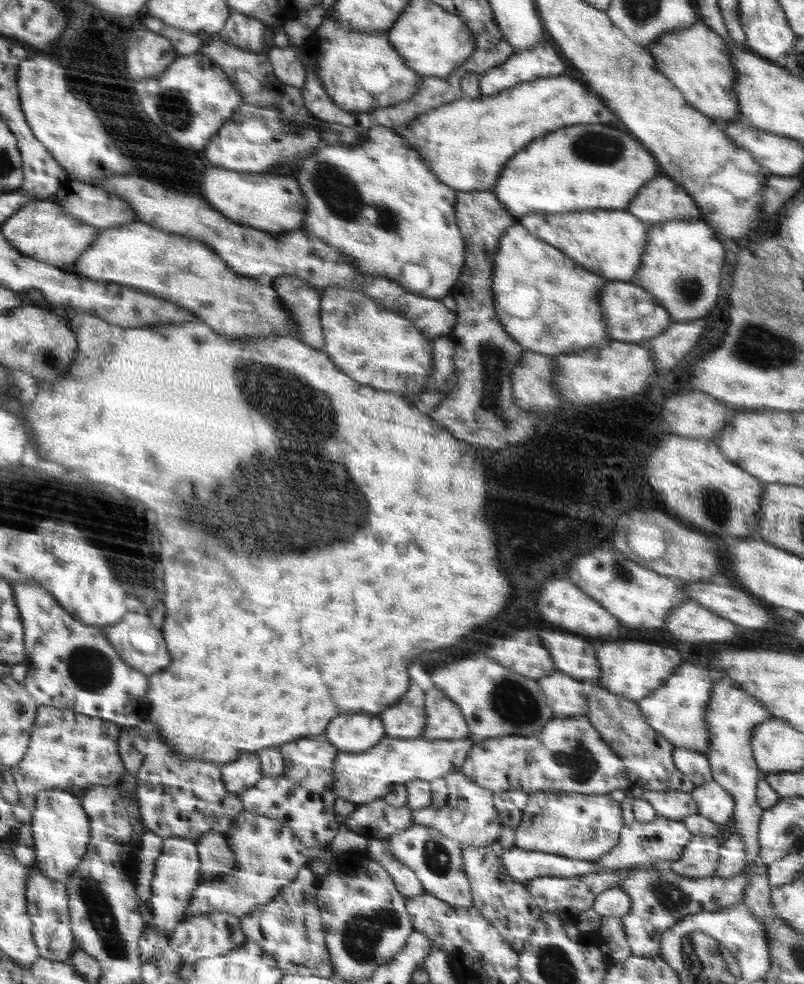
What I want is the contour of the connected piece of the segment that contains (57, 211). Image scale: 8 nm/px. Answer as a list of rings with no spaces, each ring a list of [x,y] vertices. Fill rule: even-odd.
[[[52,197],[29,202],[16,215],[11,215],[10,219],[2,223],[2,228],[12,247],[16,247],[21,253],[34,257],[37,261],[45,261],[69,270],[79,260],[80,254],[84,254],[100,235],[98,227],[72,217]]]

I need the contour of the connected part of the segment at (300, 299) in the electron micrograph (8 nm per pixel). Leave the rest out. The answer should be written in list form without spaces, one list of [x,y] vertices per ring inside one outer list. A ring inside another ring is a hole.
[[[284,274],[271,281],[271,287],[282,298],[287,310],[290,310],[295,324],[296,337],[308,346],[322,350],[324,334],[320,319],[320,294],[304,280]]]

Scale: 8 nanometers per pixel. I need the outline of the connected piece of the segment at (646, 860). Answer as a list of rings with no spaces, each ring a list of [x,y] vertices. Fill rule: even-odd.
[[[657,817],[655,820],[640,823],[632,821],[623,825],[618,845],[612,848],[606,855],[596,859],[596,873],[610,872],[622,868],[630,868],[635,865],[652,865],[657,860],[678,860],[684,853],[684,848],[692,841],[693,835],[688,831],[682,821],[671,820],[665,817]]]

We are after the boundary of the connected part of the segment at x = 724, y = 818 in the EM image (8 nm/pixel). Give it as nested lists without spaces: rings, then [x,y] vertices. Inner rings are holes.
[[[711,781],[694,788],[691,794],[698,804],[699,815],[714,822],[724,824],[733,818],[735,801],[726,788]]]

